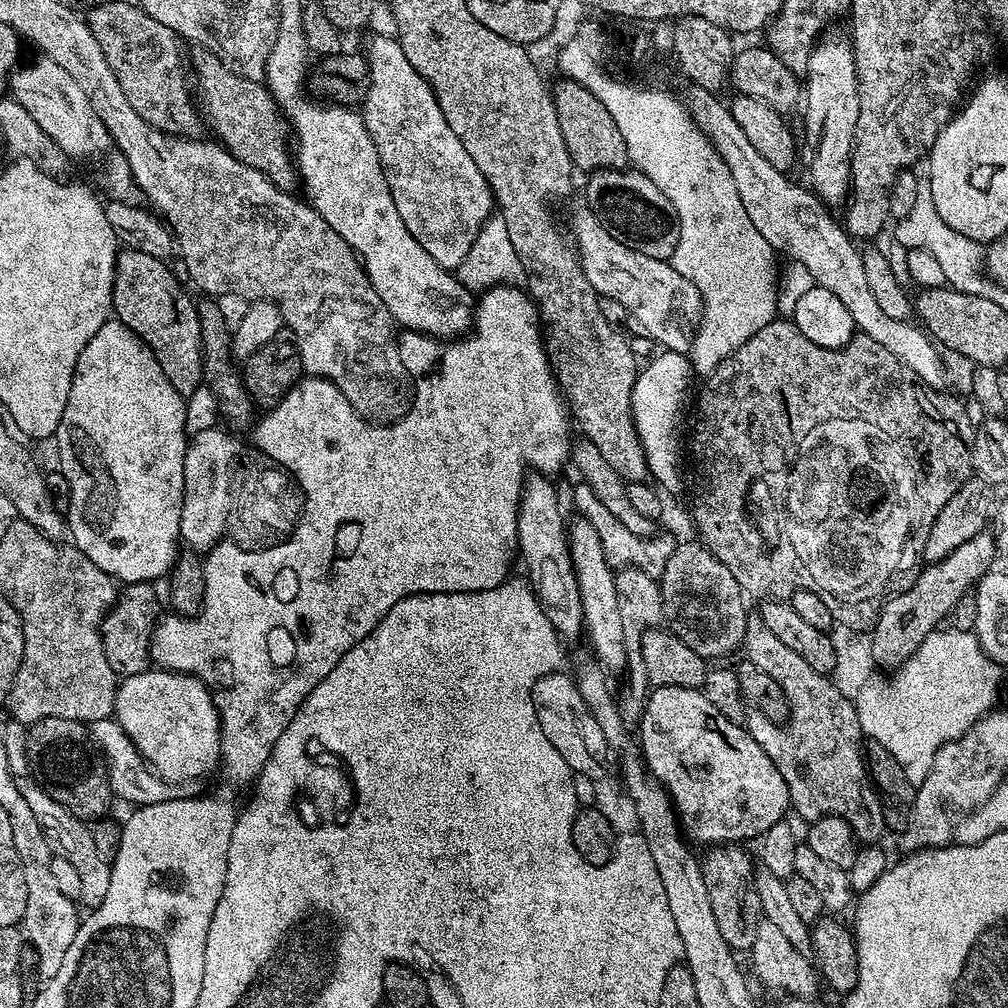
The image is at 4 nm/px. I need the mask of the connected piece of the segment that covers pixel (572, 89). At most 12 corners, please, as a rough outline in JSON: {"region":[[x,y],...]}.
{"region":[[578,82],[552,101],[573,165],[629,163],[618,122]]}

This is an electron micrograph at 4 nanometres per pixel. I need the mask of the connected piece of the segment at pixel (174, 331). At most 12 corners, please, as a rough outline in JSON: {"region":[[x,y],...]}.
{"region":[[142,250],[116,257],[112,310],[187,398],[204,383],[196,300]]}

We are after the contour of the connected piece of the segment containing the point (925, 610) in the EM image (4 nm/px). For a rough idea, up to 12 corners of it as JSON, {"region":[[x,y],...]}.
{"region":[[985,530],[921,567],[870,629],[875,663],[895,670],[994,568]]}

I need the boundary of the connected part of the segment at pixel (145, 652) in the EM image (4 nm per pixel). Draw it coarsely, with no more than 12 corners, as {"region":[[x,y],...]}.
{"region":[[151,583],[123,585],[100,624],[117,677],[149,667],[160,608]]}

